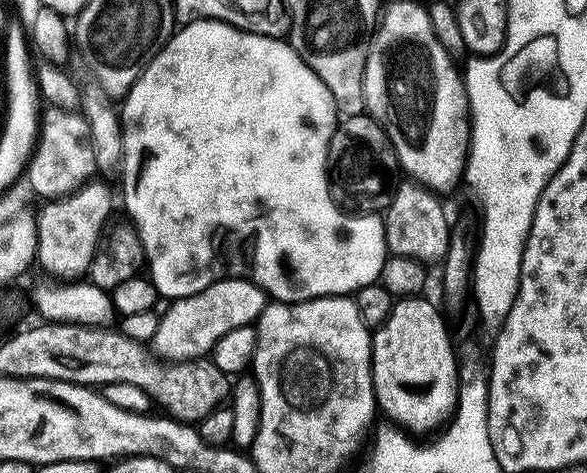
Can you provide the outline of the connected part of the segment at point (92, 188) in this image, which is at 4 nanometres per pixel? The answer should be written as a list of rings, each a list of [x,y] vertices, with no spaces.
[[[89,181],[79,190],[73,190],[71,194],[65,194],[62,198],[45,201],[44,207],[36,214],[36,257],[39,265],[44,265],[45,270],[50,273],[47,275],[55,279],[76,280],[87,275],[94,260],[94,252],[109,225],[108,217],[112,214],[112,190],[96,181]]]

